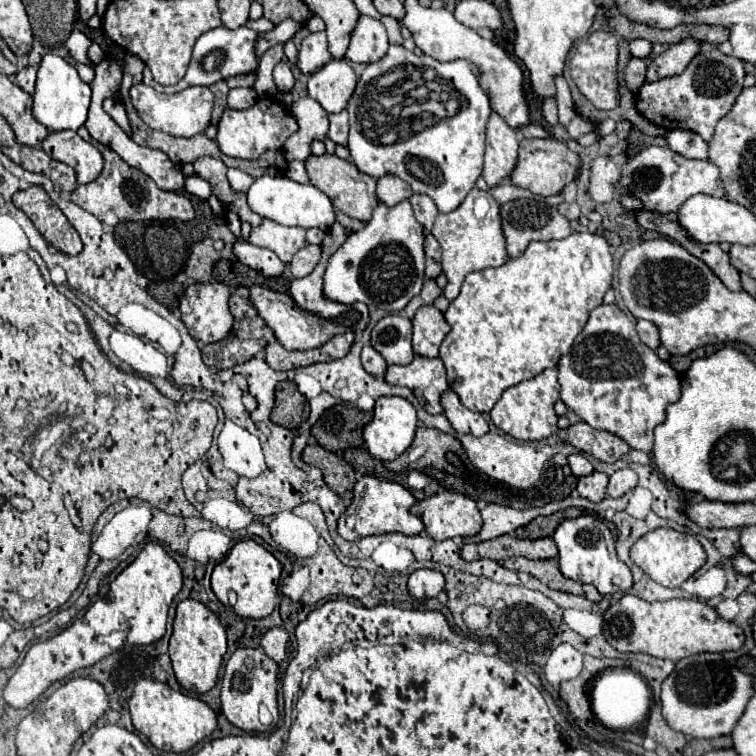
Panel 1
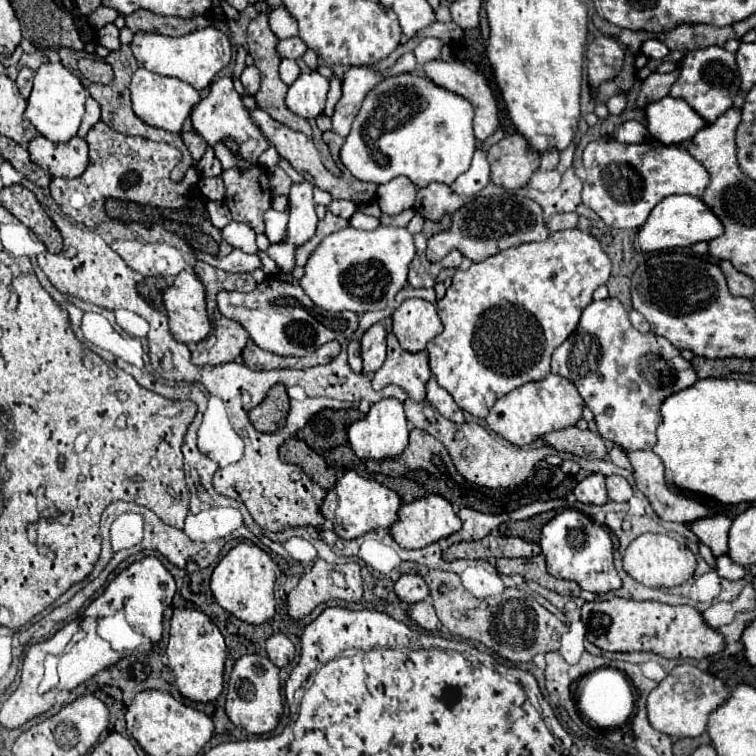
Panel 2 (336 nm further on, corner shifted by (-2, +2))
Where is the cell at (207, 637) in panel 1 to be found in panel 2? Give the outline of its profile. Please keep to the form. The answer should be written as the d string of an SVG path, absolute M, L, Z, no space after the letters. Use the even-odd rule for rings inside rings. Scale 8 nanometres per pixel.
M179 608L171 618L171 632L167 644L169 670L175 676L175 686L183 698L193 702L213 702L223 692L223 670L225 670L225 640L219 628L199 610Z

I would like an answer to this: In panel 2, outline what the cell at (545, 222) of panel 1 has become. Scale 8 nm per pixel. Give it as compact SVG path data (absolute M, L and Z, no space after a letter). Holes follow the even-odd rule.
M513 192L489 198L475 196L469 198L459 210L455 210L455 214L451 216L449 230L439 232L427 240L427 258L429 262L437 262L445 258L451 250L459 250L471 262L481 262L505 248L545 240L547 236L549 230L543 220L543 210L537 202L523 196L515 196Z

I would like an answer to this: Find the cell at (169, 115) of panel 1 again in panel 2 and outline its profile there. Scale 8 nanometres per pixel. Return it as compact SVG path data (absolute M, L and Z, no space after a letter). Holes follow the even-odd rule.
M139 68L133 78L131 78L131 102L133 102L133 112L149 126L167 130L167 132L181 132L183 122L189 118L191 108L201 100L199 92L187 84L181 82L179 78L165 78L159 74L153 74L149 70Z

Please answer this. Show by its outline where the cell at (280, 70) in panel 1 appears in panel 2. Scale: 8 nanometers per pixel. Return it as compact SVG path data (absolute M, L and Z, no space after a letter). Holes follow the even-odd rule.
M281 60L281 64L279 64L279 74L281 74L281 80L285 82L285 84L293 84L295 80L297 80L297 76L299 76L299 66L297 66L297 62L295 60Z

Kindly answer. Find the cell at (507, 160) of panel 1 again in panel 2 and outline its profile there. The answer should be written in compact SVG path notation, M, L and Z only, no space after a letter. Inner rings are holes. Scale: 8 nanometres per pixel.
M429 60L429 62L425 62L425 66L423 66L423 74L427 74L427 78L431 78L431 82L435 82L437 86L443 86L445 90L451 90L453 94L459 94L459 96L467 98L467 100L473 104L473 108L475 108L475 118L473 118L475 138L479 138L479 140L483 142L483 140L487 140L487 138L497 130L497 126L499 126L497 102L495 102L495 96L493 96L493 92L491 92L491 88L489 88L487 80L485 80L479 72L475 72L475 70L471 70L471 68L467 68L465 64L455 62L455 60L453 60L453 62Z

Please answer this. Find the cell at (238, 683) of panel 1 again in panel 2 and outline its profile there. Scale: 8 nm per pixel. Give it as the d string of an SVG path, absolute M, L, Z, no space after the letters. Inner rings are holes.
M259 654L241 656L231 672L227 686L227 716L235 726L245 728L249 734L267 734L277 728L279 716L283 714L279 668Z

